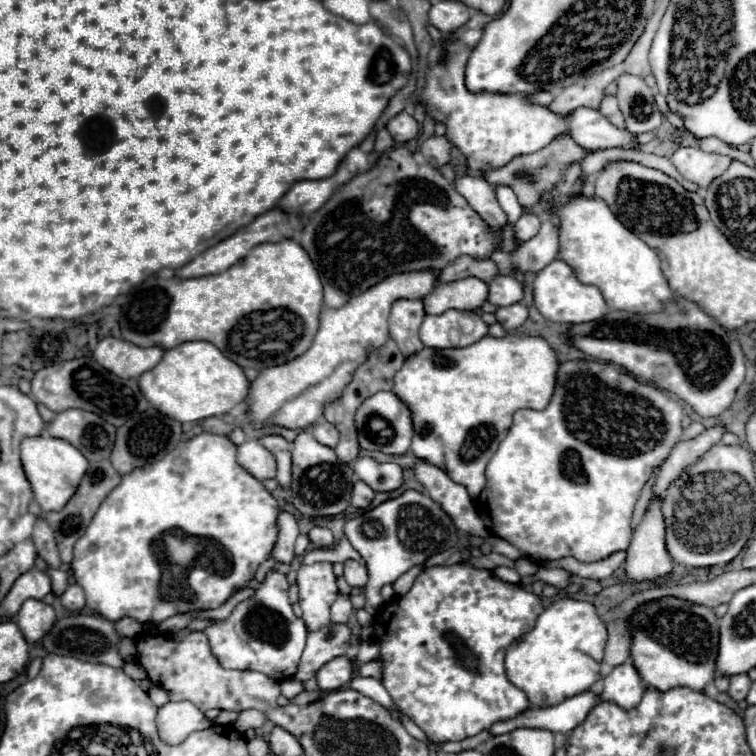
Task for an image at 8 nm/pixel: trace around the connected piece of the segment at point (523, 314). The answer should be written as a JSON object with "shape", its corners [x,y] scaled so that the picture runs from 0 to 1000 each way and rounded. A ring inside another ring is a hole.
{"shape":[[[683,399],[677,405],[669,405],[669,407],[659,407],[656,410],[656,421],[659,426],[669,434],[669,437],[683,437],[688,429],[696,426],[698,421],[698,407],[690,402],[690,399]]]}

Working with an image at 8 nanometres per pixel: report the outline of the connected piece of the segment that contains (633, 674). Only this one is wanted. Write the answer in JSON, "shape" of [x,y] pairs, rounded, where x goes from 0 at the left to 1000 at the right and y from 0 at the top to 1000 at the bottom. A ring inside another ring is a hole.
{"shape":[[[831,873],[820,881],[815,881],[802,897],[799,910],[794,915],[794,926],[812,929],[825,939],[836,939],[847,931],[852,918],[852,902],[844,894],[844,886]]]}

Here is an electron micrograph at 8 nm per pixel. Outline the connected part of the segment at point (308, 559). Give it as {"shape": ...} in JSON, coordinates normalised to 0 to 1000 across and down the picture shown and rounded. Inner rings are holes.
{"shape":[[[452,712],[442,725],[418,725],[418,728],[405,730],[402,738],[399,738],[399,743],[402,746],[415,746],[421,741],[434,741],[437,746],[442,746],[442,743],[458,743],[463,738],[479,743],[479,738],[474,735],[474,730],[468,730],[468,725],[463,722],[463,717],[458,712]]]}

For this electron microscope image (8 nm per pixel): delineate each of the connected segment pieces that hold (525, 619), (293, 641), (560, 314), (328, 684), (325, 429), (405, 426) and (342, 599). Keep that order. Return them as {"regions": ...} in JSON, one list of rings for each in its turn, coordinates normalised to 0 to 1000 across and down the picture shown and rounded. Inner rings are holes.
{"regions":[[[[616,743],[561,751],[545,778],[513,796],[492,823],[495,847],[503,854],[497,873],[505,878],[505,905],[524,937],[545,950],[574,984],[614,979],[646,966],[661,952],[683,950],[701,937],[701,929],[669,897],[667,862],[680,847],[706,831],[717,807],[720,799],[706,783],[693,780],[688,772],[664,770],[648,754],[635,754]]],[[[360,751],[347,767],[344,778],[339,778],[336,788],[312,799],[302,817],[278,820],[278,825],[270,831],[270,839],[283,870],[294,884],[339,886],[362,899],[376,899],[392,889],[407,833],[399,825],[399,817],[392,817],[386,810],[378,762]]],[[[743,344],[728,347],[720,357],[714,357],[709,362],[709,368],[706,368],[706,402],[725,423],[741,426],[741,429],[783,426],[783,423],[791,423],[791,421],[802,418],[802,413],[807,410],[796,386],[786,378],[770,376],[759,365],[759,357]]],[[[442,870],[431,876],[418,889],[418,905],[426,915],[442,915],[460,905],[460,897],[468,889],[468,876],[463,870]]],[[[431,556],[415,561],[415,563],[410,566],[410,571],[413,571],[415,579],[418,579],[423,587],[429,587],[429,590],[442,593],[442,587],[447,585],[447,569],[444,569],[439,561],[434,561]]],[[[497,519],[495,524],[484,526],[468,548],[468,561],[474,571],[474,587],[479,595],[500,595],[508,601],[537,601],[545,582],[545,561],[542,561],[542,542],[521,524],[521,519]]],[[[447,788],[444,791],[444,796],[439,799],[439,807],[437,807],[437,823],[442,823],[442,825],[458,825],[460,823],[460,817],[463,817],[463,812],[466,812],[466,799],[463,799],[463,794],[460,794],[460,788]]]]}

